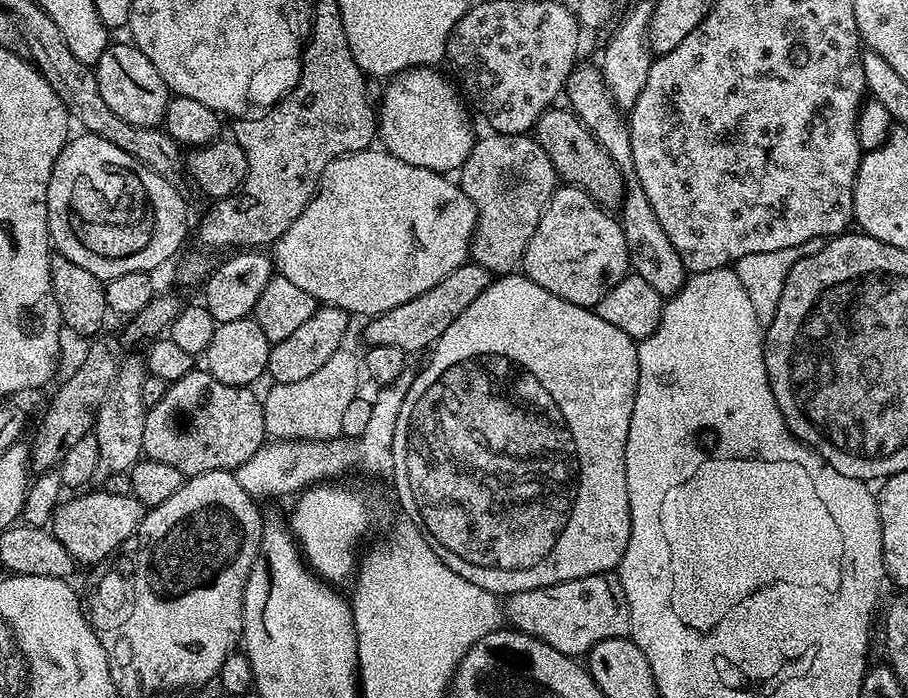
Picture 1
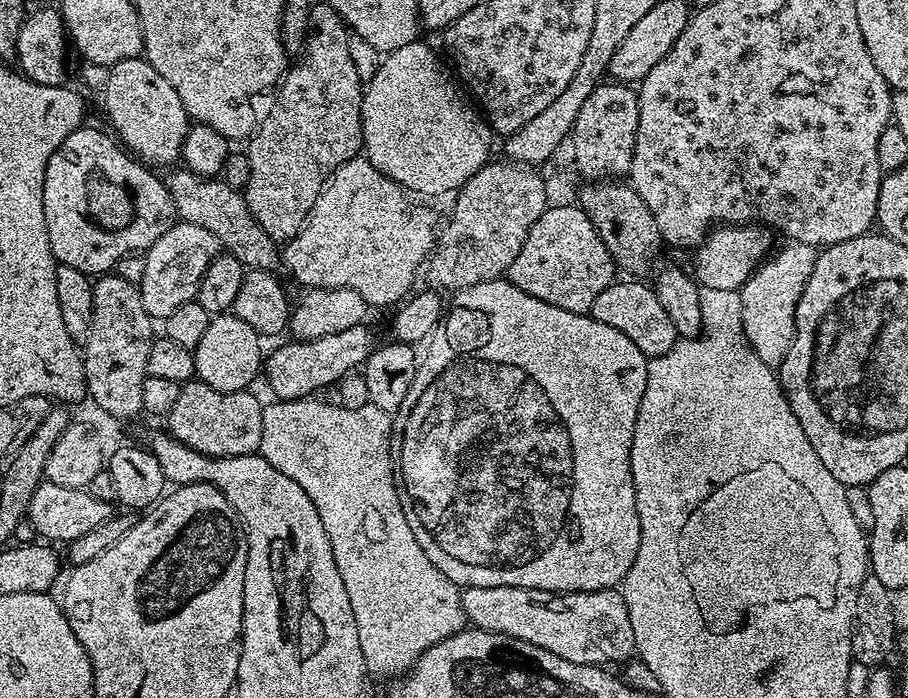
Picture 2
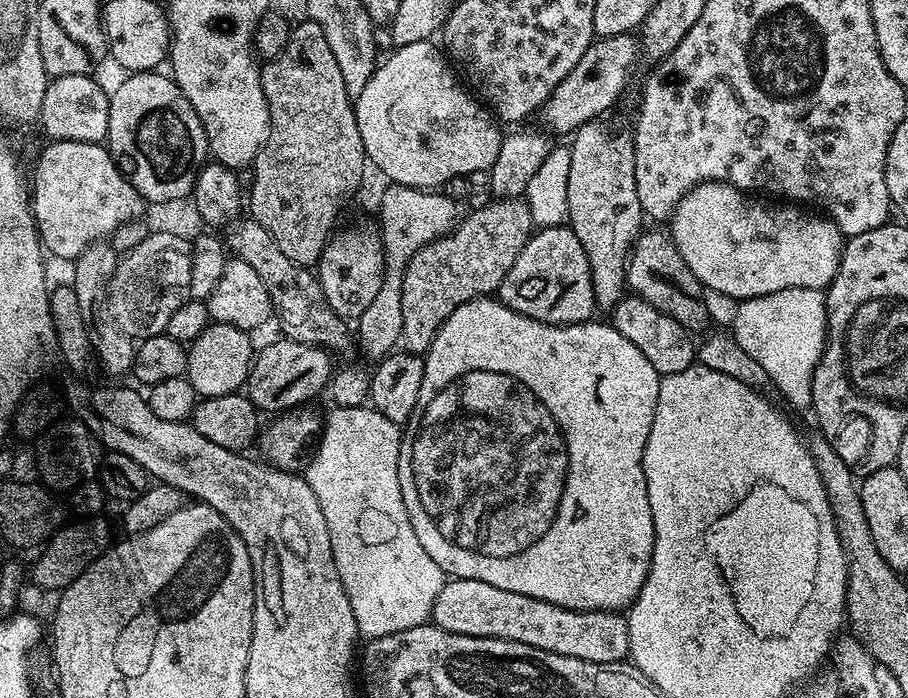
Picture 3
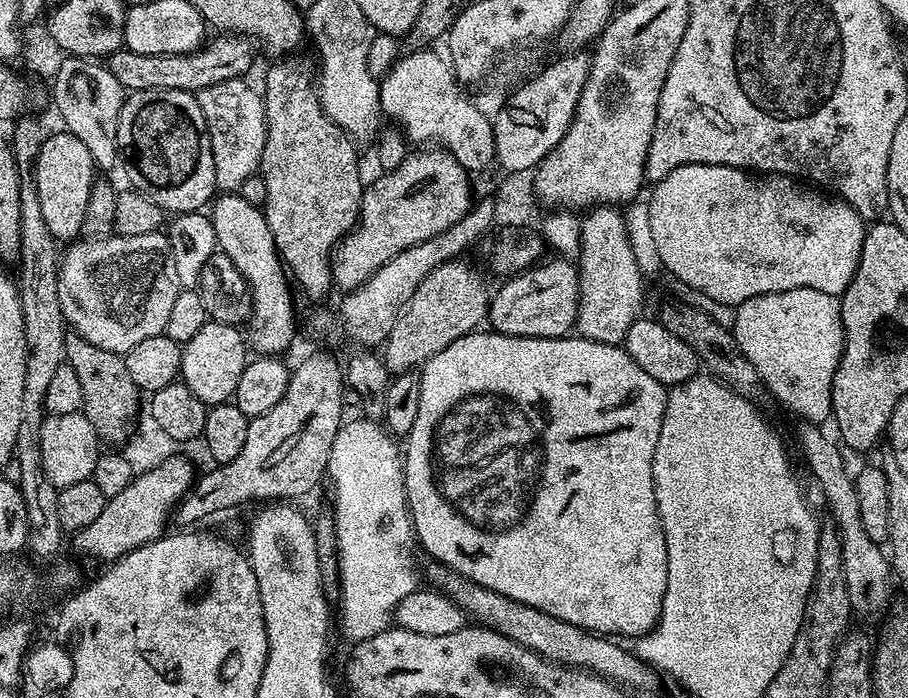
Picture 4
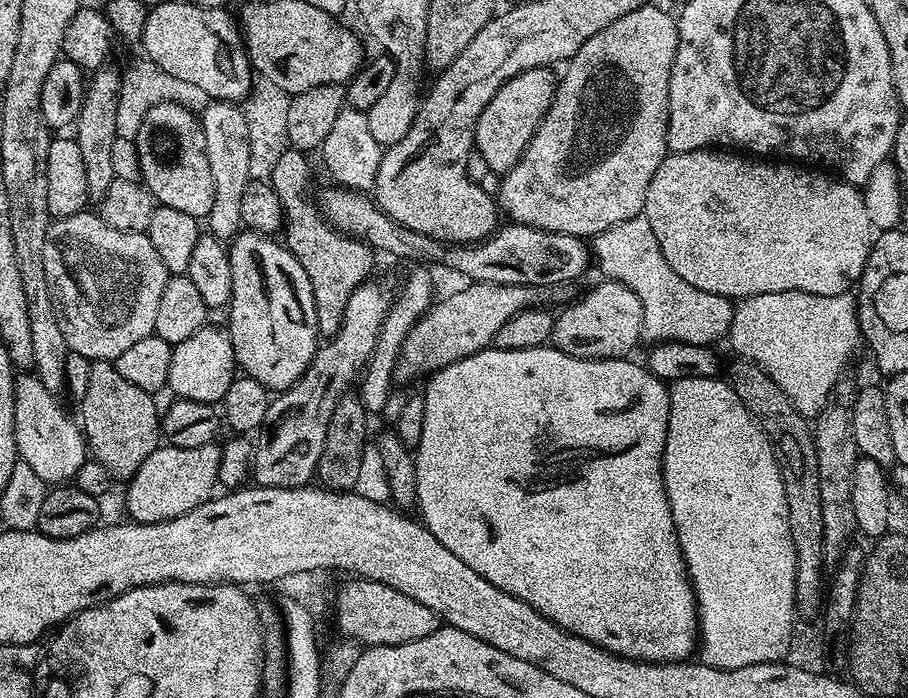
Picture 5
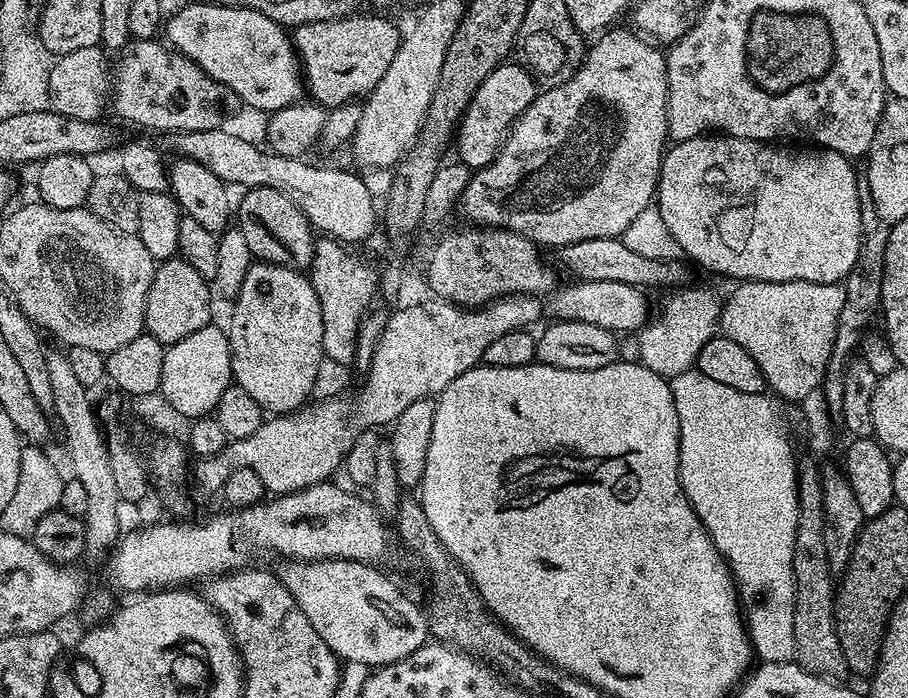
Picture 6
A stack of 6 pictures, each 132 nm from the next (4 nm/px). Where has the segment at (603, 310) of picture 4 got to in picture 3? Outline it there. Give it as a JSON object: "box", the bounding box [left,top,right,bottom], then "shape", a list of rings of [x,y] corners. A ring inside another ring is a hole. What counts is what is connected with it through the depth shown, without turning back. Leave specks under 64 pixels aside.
{"box":[566,118,646,310],"shape":[[[601,118],[599,120],[591,120],[581,126],[576,133],[571,137],[570,155],[570,176],[567,183],[566,202],[569,203],[569,210],[567,216],[567,227],[574,230],[574,234],[578,238],[578,242],[582,242],[582,250],[586,250],[586,262],[590,262],[590,278],[594,286],[594,298],[596,299],[597,309],[611,310],[616,307],[617,302],[626,295],[626,265],[628,263],[628,253],[631,252],[633,244],[639,238],[642,229],[645,227],[646,217],[642,206],[638,202],[638,186],[634,182],[634,146],[632,145],[632,132],[619,132],[612,124],[607,124],[607,119]]]}

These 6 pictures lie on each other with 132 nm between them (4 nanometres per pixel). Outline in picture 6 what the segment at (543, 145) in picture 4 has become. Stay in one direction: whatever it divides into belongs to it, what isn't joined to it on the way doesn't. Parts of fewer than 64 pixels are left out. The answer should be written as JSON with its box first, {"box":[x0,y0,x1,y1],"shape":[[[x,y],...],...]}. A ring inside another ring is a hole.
{"box":[454,62,538,170],"shape":[[[505,62],[498,65],[495,70],[478,86],[473,94],[468,109],[460,117],[458,131],[454,136],[454,148],[460,151],[459,163],[466,165],[471,170],[484,168],[500,153],[504,144],[504,137],[515,124],[516,119],[534,102],[538,85],[532,79],[531,72],[523,63]]]}

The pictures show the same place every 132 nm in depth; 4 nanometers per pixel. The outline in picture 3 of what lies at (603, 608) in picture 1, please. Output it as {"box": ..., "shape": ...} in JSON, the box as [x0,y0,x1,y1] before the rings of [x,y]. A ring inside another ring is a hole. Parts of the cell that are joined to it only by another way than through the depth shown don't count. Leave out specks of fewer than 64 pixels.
{"box":[430,578,628,664],"shape":[[[448,578],[445,579],[442,590],[438,590],[438,598],[434,598],[430,620],[436,627],[450,634],[522,642],[526,646],[534,646],[550,654],[582,658],[586,662],[618,664],[628,656],[628,622],[621,613],[619,616],[616,612],[603,612],[600,608],[592,608],[587,612],[584,608],[563,608],[560,604],[563,603],[553,602],[548,598],[498,590],[498,586],[490,586],[490,582],[478,582],[474,578]]]}

